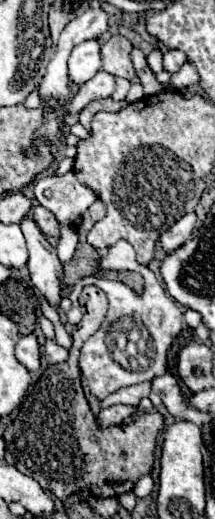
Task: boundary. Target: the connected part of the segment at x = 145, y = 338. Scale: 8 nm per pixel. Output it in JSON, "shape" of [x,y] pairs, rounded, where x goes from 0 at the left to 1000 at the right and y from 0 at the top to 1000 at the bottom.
{"shape":[[[549,462],[502,489],[465,505],[474,520],[623,520],[660,528],[670,536],[670,559],[660,566],[623,563],[605,551],[586,551],[558,539],[502,539],[502,536],[381,536],[372,543],[344,547],[326,563],[335,578],[335,597],[307,605],[316,620],[372,620],[381,617],[381,597],[363,586],[363,570],[391,551],[437,547],[465,551],[465,559],[502,574],[502,601],[456,632],[447,644],[428,644],[391,667],[372,671],[372,717],[419,748],[419,755],[456,767],[484,771],[502,759],[614,744],[614,740],[660,740],[679,732],[707,732],[726,724],[772,721],[772,682],[819,647],[837,647],[865,636],[856,605],[828,593],[828,582],[772,563],[763,547],[744,536],[688,516],[633,505],[633,486],[605,466]]]}

